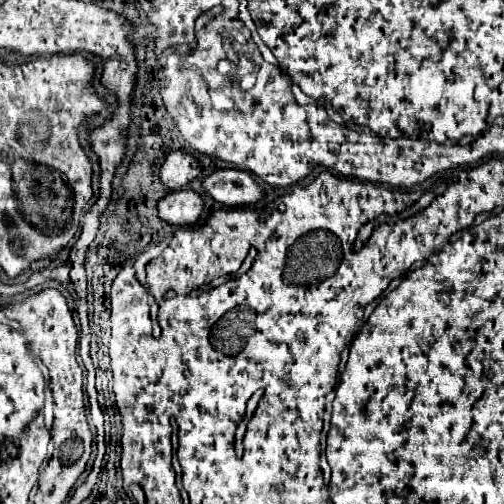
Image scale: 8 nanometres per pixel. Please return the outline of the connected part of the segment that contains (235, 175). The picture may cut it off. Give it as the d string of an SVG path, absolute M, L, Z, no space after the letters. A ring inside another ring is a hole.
M221 168L203 180L203 190L225 206L255 204L263 198L263 190L249 172L239 168Z

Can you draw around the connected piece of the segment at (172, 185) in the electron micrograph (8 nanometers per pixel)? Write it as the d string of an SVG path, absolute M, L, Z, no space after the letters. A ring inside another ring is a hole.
M181 150L169 152L159 170L161 182L169 190L183 188L187 182L191 182L199 174L201 174L201 164L197 164L197 160L191 154L181 152Z

